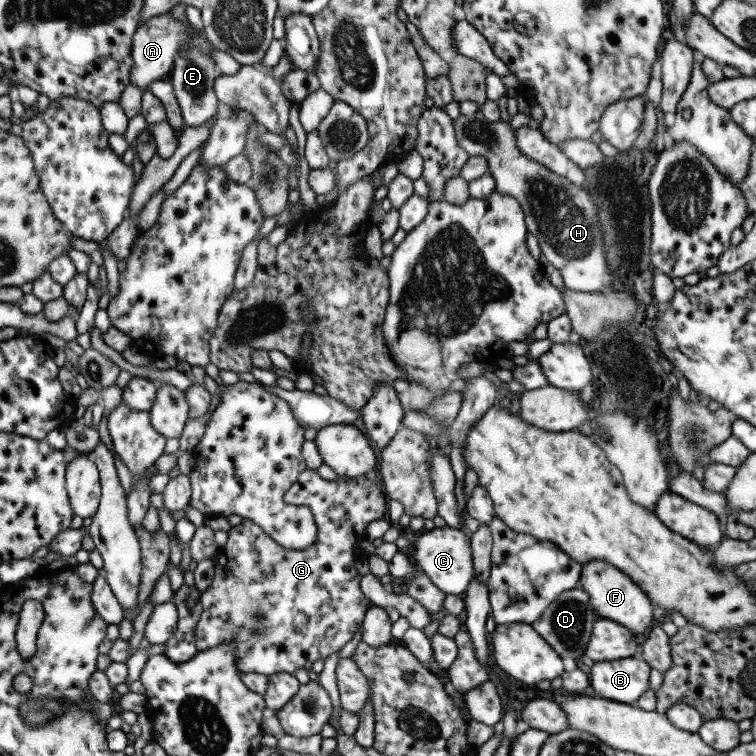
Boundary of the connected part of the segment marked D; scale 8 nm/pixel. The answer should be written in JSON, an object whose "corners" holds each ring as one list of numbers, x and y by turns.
{"corners":[[577,587,565,592,545,608,541,616,531,623,531,628,559,655,565,671,577,669,577,662,583,662,591,668,593,661,584,656,584,650,589,640,592,624,597,619,587,594]]}

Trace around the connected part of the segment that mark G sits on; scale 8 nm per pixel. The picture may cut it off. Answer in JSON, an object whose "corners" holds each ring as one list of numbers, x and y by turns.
{"corners":[[306,469,298,475,297,481,284,493,283,502,293,506,309,508,315,528,317,528,315,541,303,550,289,550,275,543,266,533,263,533,261,528,258,528,255,524,251,524,249,520,243,519,240,524,230,528,225,545,221,548,217,548,215,552,215,561,213,562,213,566,215,567,213,579,209,587,203,590,199,596,202,611,200,612,198,621,193,627,196,649,198,652,205,652,208,648,213,648,218,644,224,644,232,640,232,642,234,642,235,666,238,668,238,672,241,673,255,672,260,675,269,676,280,672,293,674,295,669,301,667,308,670,310,664,315,662,315,660,319,660,319,658,325,660,326,656,338,651,343,644,357,632,357,629,360,628,365,611,373,607,373,604,368,602,367,599,363,597,363,593,359,591,359,579,361,577,355,569,355,560,365,554,360,549,360,543,366,540,364,530,367,524,373,520,385,519,385,498,380,494,377,482,367,479,365,475,355,476,355,478,337,475,337,480,327,481,315,474,315,471]]}

